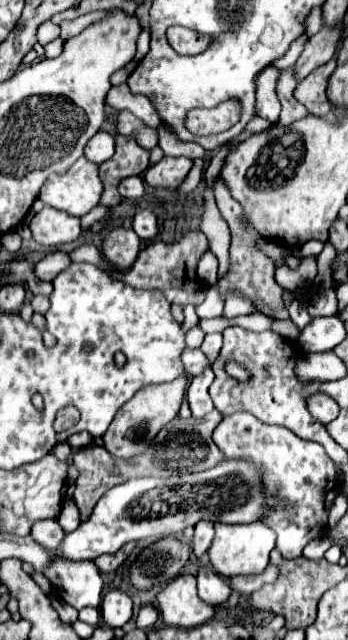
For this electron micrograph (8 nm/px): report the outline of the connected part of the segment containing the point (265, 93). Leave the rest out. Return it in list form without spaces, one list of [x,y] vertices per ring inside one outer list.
[[[272,66],[267,67],[261,71],[261,79],[257,77],[257,91],[255,91],[255,111],[259,117],[267,119],[269,123],[277,123],[279,121],[279,99],[275,95],[277,79],[281,70],[273,69]]]

